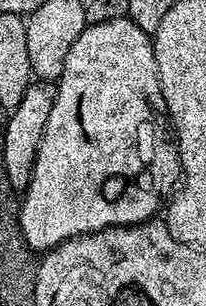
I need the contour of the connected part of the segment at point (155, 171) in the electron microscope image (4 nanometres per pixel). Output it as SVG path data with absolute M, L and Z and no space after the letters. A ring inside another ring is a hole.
M131 19L88 25L81 33L81 37L73 41L73 49L69 49L69 57L65 57L65 69L57 80L57 86L59 92L53 101L53 113L49 113L49 121L45 121L45 133L41 133L41 145L37 149L31 180L27 190L22 192L19 205L21 231L27 233L25 241L36 253L46 253L52 247L61 245L66 239L72 239L78 235L94 235L107 227L128 227L134 223L146 223L148 219L156 218L164 210L165 200L176 190L181 179L179 144L175 141L165 97L161 93L155 60L155 44L152 36L139 28Z

